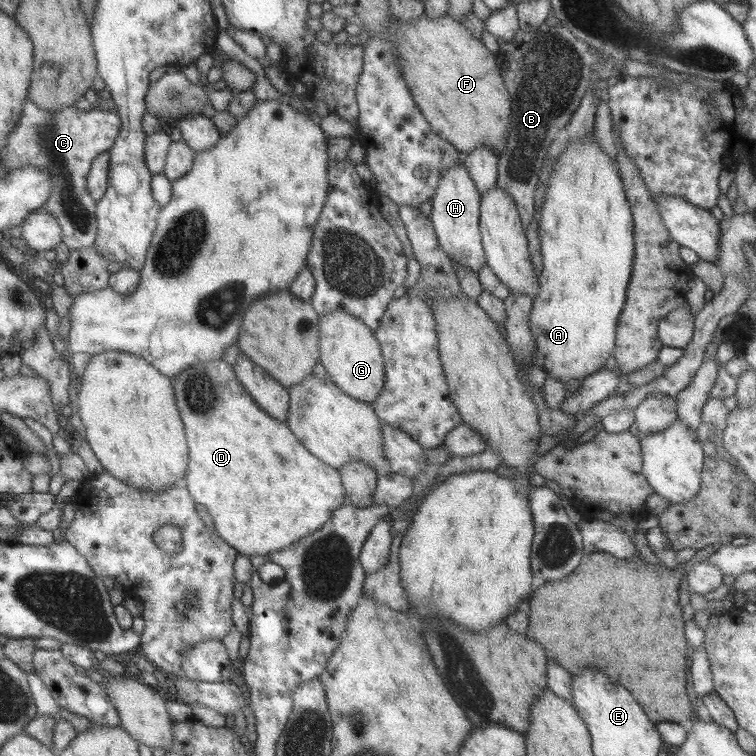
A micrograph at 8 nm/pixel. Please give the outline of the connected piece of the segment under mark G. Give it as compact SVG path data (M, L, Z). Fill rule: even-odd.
M335 309L319 317L318 350L318 362L331 381L349 397L372 404L385 381L384 361L374 332L345 309Z

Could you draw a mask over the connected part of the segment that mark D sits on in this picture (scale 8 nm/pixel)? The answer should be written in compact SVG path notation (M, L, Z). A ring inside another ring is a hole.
M222 359L211 362L197 362L183 369L181 374L177 374L175 380L173 380L173 390L175 390L175 402L182 420L189 452L189 463L187 463L187 471L185 471L182 485L185 485L193 503L196 502L205 506L212 518L215 532L219 535L219 538L233 547L237 554L247 557L263 555L289 546L291 543L295 543L297 539L303 538L305 535L309 535L319 529L325 521L329 520L333 510L345 504L344 488L341 484L338 470L321 462L321 460L309 453L291 430L289 430L286 421L277 421L277 419L271 418L265 411L261 410L261 407L257 406L251 395L238 382L232 366L227 364L227 362L224 362Z

